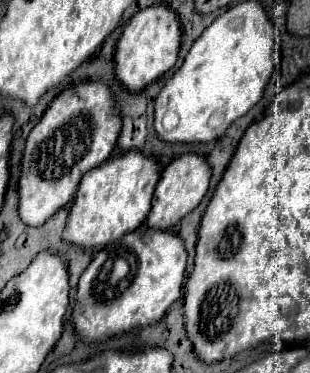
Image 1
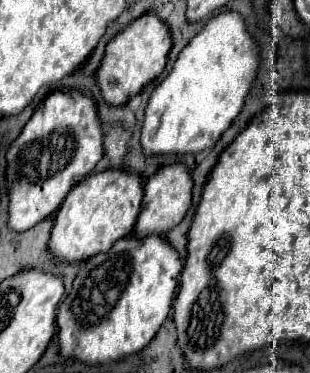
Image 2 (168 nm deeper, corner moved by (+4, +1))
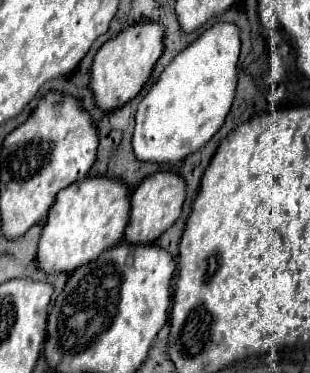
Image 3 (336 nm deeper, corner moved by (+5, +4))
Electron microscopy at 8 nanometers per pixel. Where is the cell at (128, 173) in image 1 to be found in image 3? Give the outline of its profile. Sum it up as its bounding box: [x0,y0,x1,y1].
[37,177,129,273]

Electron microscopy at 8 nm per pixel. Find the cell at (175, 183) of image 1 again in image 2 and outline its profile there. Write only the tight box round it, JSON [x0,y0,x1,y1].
[134,164,194,238]

